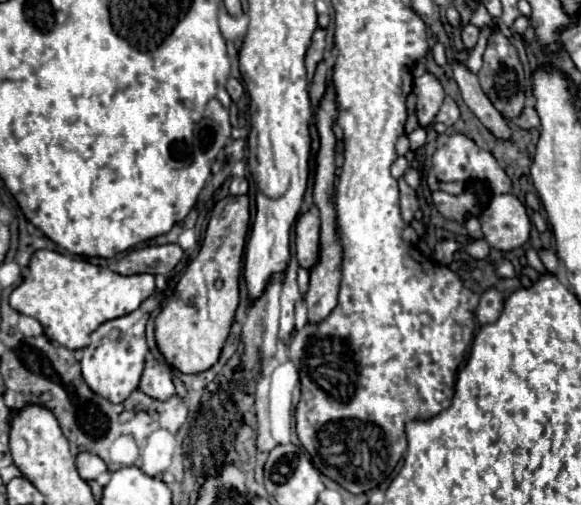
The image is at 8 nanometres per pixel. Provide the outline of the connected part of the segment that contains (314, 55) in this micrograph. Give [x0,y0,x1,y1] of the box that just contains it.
[307,29,325,73]

